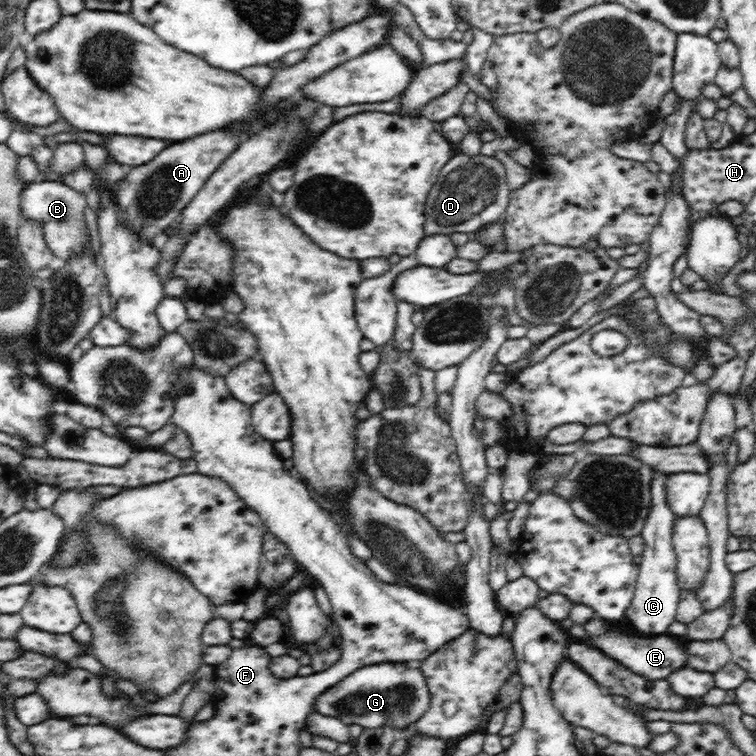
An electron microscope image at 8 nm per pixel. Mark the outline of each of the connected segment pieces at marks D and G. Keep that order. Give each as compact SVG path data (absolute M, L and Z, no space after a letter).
M462 153L452 156L438 174L436 186L428 192L425 204L427 219L423 228L425 236L454 232L474 234L488 223L503 222L510 191L506 169L496 157Z
M380 663L368 665L352 672L332 688L322 692L315 710L324 716L336 718L344 725L357 724L366 728L390 728L401 735L407 733L430 708L430 691L426 677L418 668L406 663Z

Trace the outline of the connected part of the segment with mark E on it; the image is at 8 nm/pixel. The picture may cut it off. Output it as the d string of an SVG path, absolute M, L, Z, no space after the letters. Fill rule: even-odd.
M600 618L588 620L583 626L586 631L586 640L593 646L600 649L606 656L629 668L634 674L639 674L648 680L664 680L674 670L684 666L686 639L678 640L678 638L674 638L669 634L642 637L637 634L627 633L619 625L613 625ZM680 642L684 642L684 646Z

